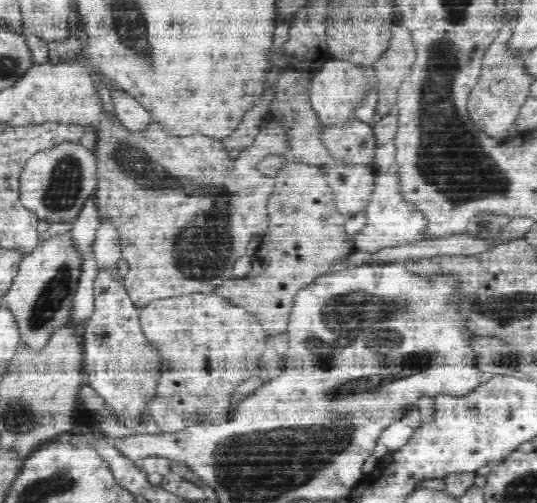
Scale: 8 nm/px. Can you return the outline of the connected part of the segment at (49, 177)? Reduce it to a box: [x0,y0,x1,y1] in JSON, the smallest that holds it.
[20,140,98,224]

